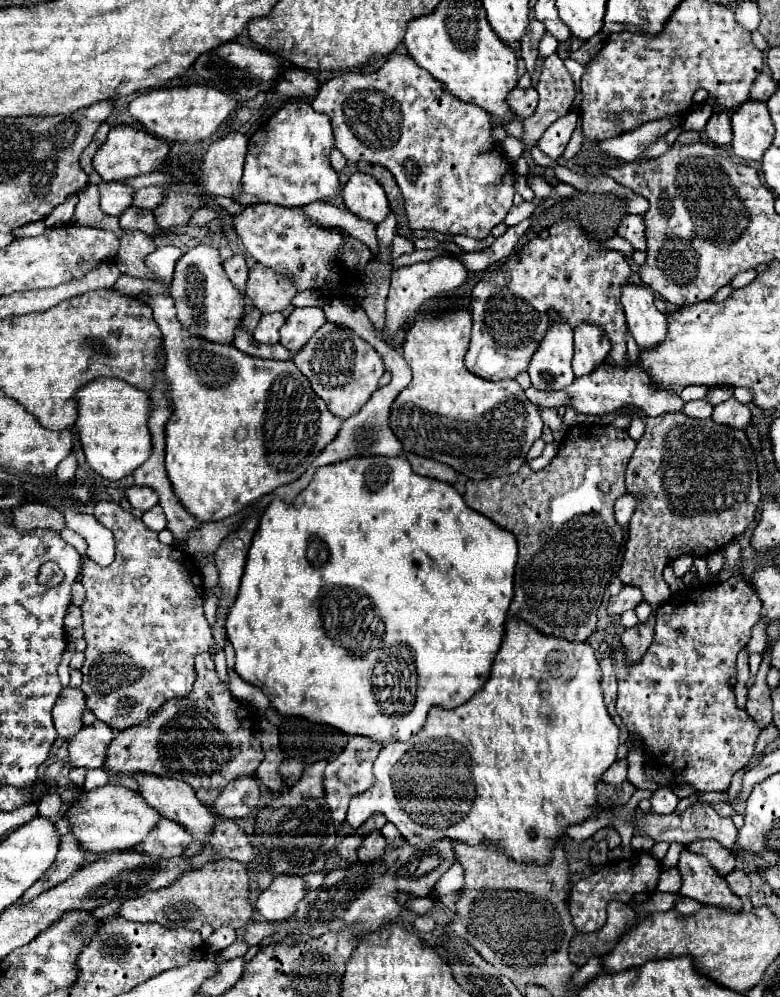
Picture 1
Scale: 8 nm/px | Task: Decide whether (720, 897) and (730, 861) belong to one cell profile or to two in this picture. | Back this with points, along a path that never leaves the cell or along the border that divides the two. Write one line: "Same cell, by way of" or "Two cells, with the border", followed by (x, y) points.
Two cells, with the border (687, 849), (690, 852), (694, 852), (694, 854), (704, 855), (712, 865), (712, 868), (720, 876), (724, 877)

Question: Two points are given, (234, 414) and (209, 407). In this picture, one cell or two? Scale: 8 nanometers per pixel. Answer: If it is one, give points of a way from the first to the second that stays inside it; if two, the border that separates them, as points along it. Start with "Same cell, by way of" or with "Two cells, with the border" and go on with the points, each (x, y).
Same cell, by way of (218, 417)

